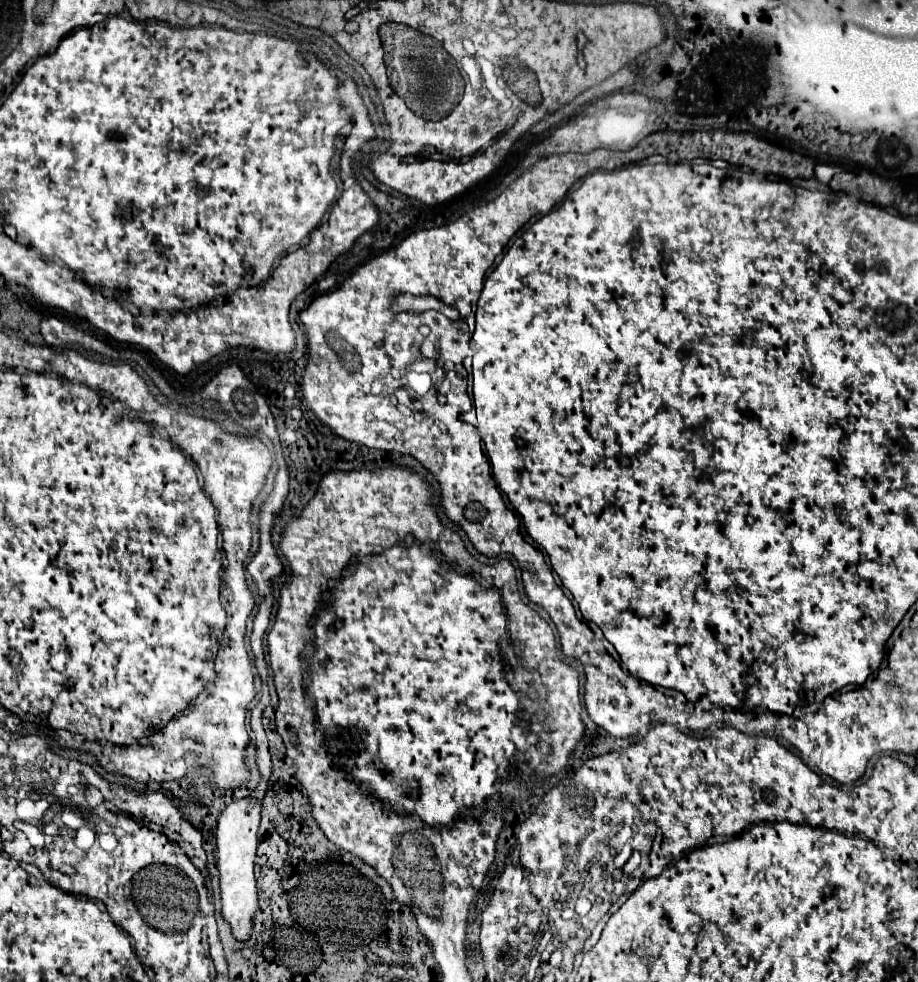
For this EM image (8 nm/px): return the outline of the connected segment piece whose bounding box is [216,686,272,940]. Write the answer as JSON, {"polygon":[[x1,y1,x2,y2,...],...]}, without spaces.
{"polygon":[[268,686,262,688,262,698,260,702,252,708,252,720,250,726,256,734,256,764,260,770,260,784,256,790,252,790,252,796,234,800,228,804,220,816,218,816,218,828,216,828,216,846,218,846,218,870,220,870,220,892,222,892,222,916,230,922,232,934,238,940,246,940,252,932,252,918,258,906,258,896,256,896,256,878,254,878,254,856,256,856,256,846,260,842,258,835,262,796,268,786,268,778,272,774,271,756,269,753,269,742,266,740,266,732,262,728,262,710,268,706,270,696,268,696]]}

